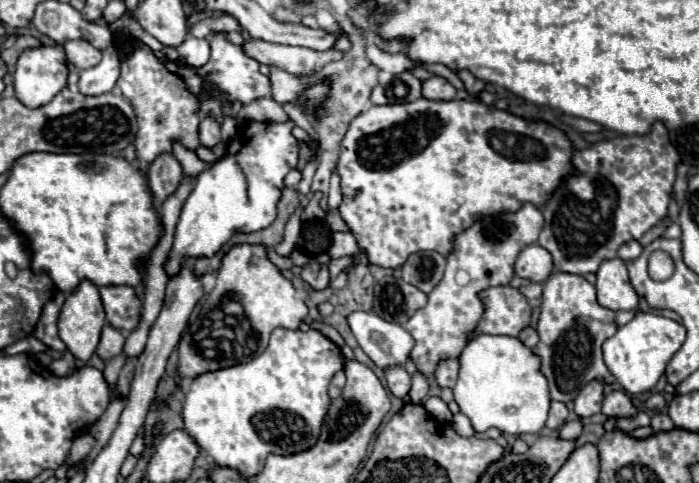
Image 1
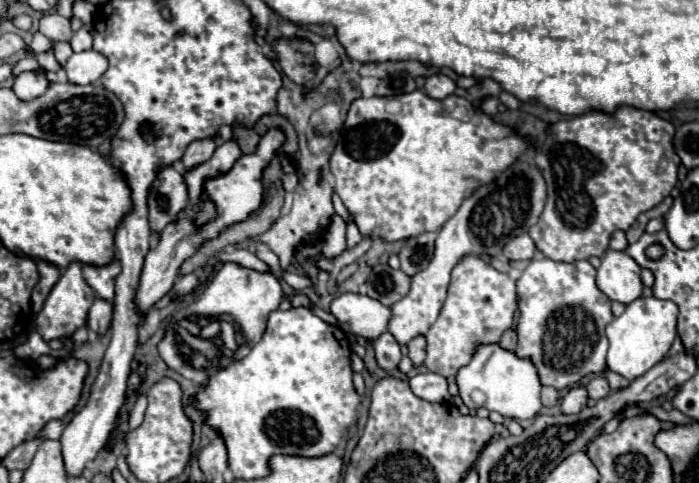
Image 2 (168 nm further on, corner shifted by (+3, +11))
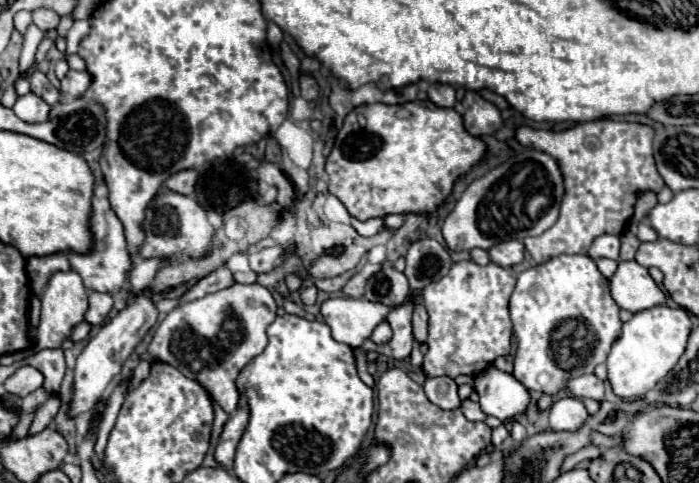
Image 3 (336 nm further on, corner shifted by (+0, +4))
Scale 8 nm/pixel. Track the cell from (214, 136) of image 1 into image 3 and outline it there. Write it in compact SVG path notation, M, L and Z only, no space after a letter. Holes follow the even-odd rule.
M179 171L171 175L171 179L167 179L165 185L175 193L191 195L195 189L195 181L197 181L197 171Z

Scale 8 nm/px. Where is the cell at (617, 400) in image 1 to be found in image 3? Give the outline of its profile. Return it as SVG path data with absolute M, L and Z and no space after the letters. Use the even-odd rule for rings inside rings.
M579 375L579 377L569 377L567 379L567 389L573 393L577 399L597 399L603 401L603 381L599 381L595 375Z

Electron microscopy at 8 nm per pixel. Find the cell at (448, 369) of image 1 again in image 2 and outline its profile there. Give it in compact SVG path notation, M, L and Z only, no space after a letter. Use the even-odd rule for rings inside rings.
M466 256L454 268L444 308L440 310L436 324L426 334L428 350L424 366L444 378L454 376L464 364L468 364L476 344L500 342L502 332L512 326L516 310L516 282L508 274L486 264L482 258Z

